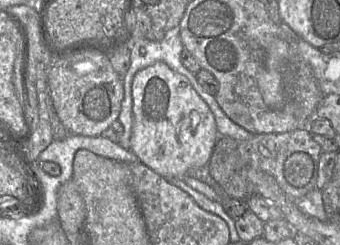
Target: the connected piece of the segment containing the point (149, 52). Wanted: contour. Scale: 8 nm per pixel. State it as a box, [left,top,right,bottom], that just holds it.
[117,26,201,150]

